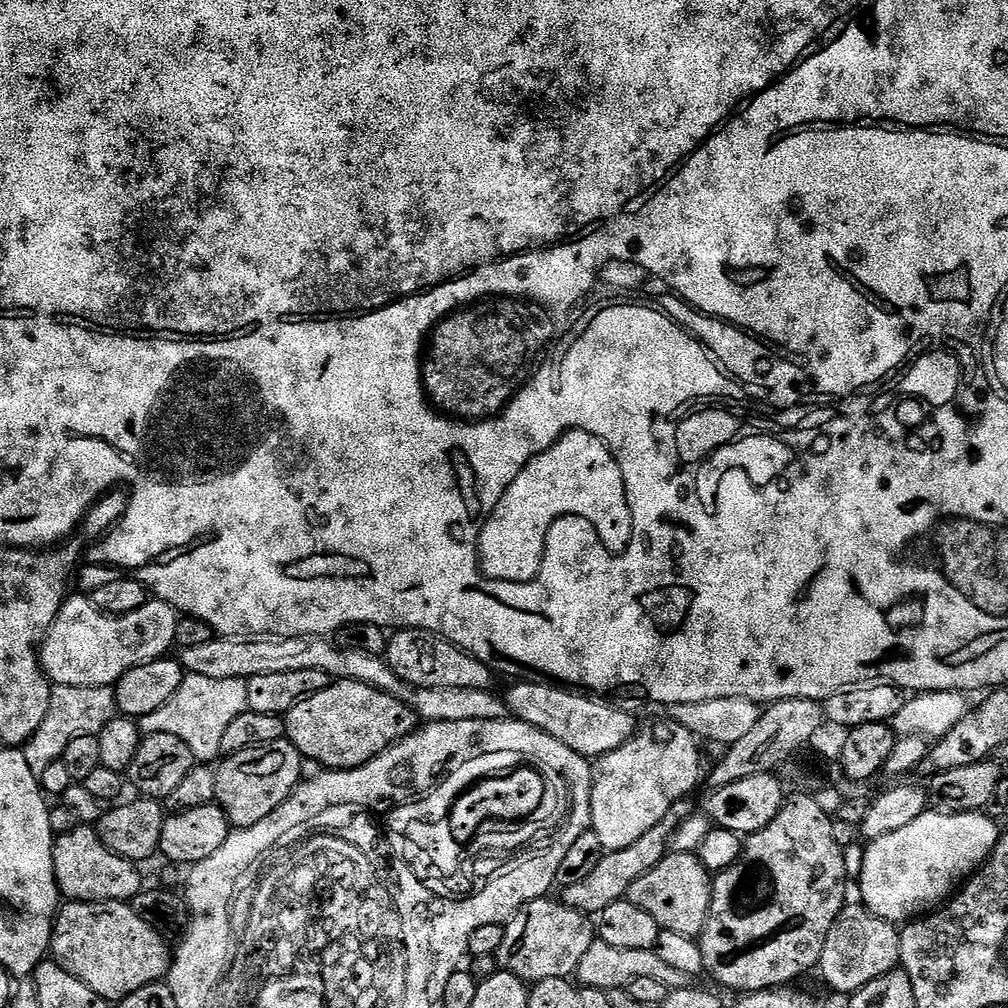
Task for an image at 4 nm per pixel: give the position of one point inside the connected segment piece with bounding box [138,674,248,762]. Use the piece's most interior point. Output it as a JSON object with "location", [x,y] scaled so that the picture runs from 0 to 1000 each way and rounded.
{"location":[200,702]}

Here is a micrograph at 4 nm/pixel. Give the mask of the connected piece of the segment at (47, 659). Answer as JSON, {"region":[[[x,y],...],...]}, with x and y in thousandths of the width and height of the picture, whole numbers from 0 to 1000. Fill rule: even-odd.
{"region":[[[68,590],[60,603],[58,613],[54,613],[54,621],[50,621],[46,633],[40,638],[40,660],[53,680],[110,683],[125,668],[133,665],[133,661],[166,652],[170,648],[167,646],[175,639],[179,614],[174,603],[154,593],[148,594],[141,605],[133,605],[124,611],[108,611],[106,607],[97,605],[97,601],[86,590]]]}

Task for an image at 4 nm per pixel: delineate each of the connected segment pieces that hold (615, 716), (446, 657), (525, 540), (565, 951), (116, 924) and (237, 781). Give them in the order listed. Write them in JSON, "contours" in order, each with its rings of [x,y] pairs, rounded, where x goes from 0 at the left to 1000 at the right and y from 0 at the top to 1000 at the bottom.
{"contours":[[[[512,677],[509,680],[509,683],[504,688],[499,688],[498,690],[505,707],[509,711],[520,714],[526,720],[554,732],[554,736],[558,736],[558,740],[565,740],[565,744],[569,744],[575,750],[594,752],[605,748],[609,744],[613,744],[613,740],[625,736],[625,732],[630,730],[633,725],[630,712],[621,703],[610,702],[609,699],[603,698],[607,696],[602,693],[588,692],[586,689],[576,688],[563,683],[553,683],[550,679]]],[[[398,623],[388,628],[383,654],[397,672],[413,683],[483,683],[487,684],[489,664],[458,646],[454,640],[421,623]]],[[[570,427],[561,429],[554,438],[550,438],[550,442],[531,452],[516,467],[514,474],[506,478],[495,502],[483,509],[476,526],[474,555],[477,567],[486,575],[498,577],[524,579],[527,575],[533,574],[536,563],[540,560],[542,545],[546,540],[544,527],[547,526],[548,519],[558,515],[559,512],[580,512],[583,516],[595,516],[595,525],[593,525],[595,539],[600,540],[603,547],[608,550],[620,548],[625,542],[629,530],[629,518],[625,510],[617,466],[607,453],[605,445],[592,433],[584,429]]],[[[548,892],[531,893],[514,902],[510,911],[500,918],[498,938],[491,947],[499,963],[510,966],[525,978],[542,970],[570,969],[589,932],[588,914],[580,906],[562,899],[559,892]]],[[[76,893],[64,896],[60,904],[56,906],[56,917],[52,921],[52,939],[50,944],[61,960],[66,960],[69,966],[73,966],[73,970],[85,974],[85,978],[89,978],[89,982],[93,982],[95,988],[100,988],[108,994],[118,994],[124,992],[129,986],[133,986],[133,982],[141,982],[141,978],[146,976],[158,976],[166,969],[167,962],[171,959],[173,951],[169,940],[167,944],[167,937],[168,934],[160,929],[158,925],[155,925],[153,919],[149,919],[149,915],[145,915],[140,909],[133,907],[130,896],[121,893],[106,893],[105,895],[93,895],[90,897],[89,895]]],[[[285,732],[271,738],[257,738],[236,748],[219,753],[214,762],[216,784],[214,797],[224,809],[231,821],[253,819],[260,812],[268,812],[298,777],[300,751]]]]}

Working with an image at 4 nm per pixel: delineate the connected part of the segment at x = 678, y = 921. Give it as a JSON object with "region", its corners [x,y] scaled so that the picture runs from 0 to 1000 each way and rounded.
{"region":[[[664,844],[657,855],[649,859],[649,863],[641,863],[641,867],[637,867],[637,871],[625,879],[621,891],[629,895],[629,899],[641,903],[641,907],[645,907],[645,911],[649,911],[657,923],[669,923],[669,927],[690,931],[702,914],[707,872],[707,866],[702,864],[691,846]]]}

